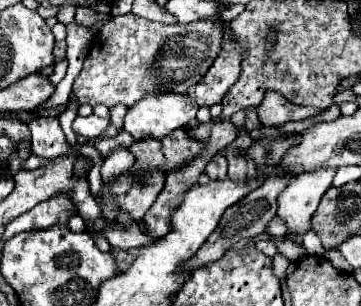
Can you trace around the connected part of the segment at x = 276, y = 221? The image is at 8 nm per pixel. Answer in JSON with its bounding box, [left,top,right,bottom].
[266,216,287,236]

